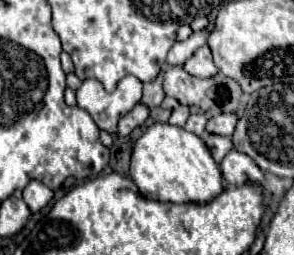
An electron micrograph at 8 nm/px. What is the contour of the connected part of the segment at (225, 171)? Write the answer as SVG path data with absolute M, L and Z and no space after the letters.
M232 149L220 163L220 171L222 177L226 179L226 183L230 185L244 185L248 181L252 183L262 183L264 181L264 173L260 171L260 167L244 153Z

